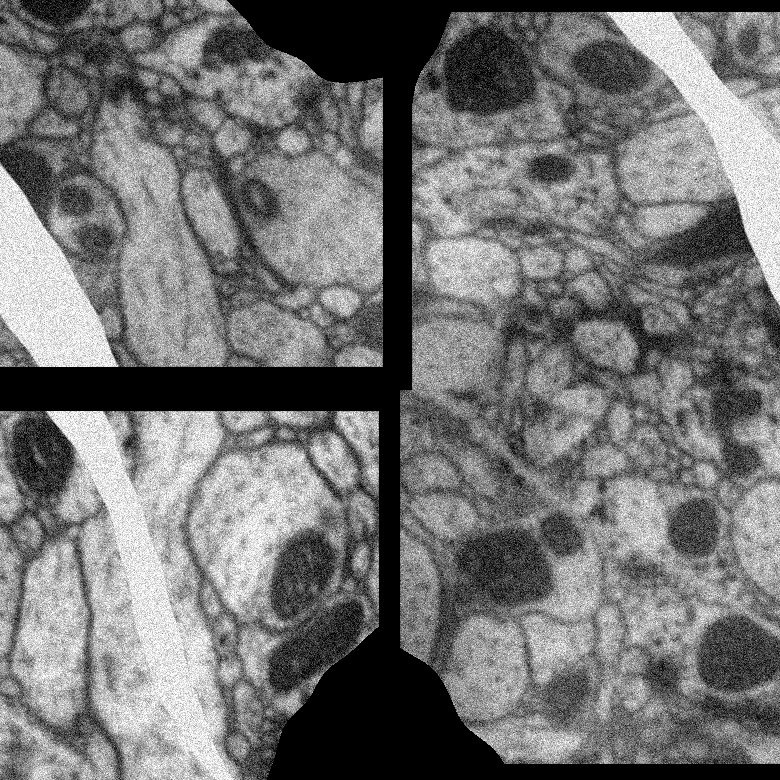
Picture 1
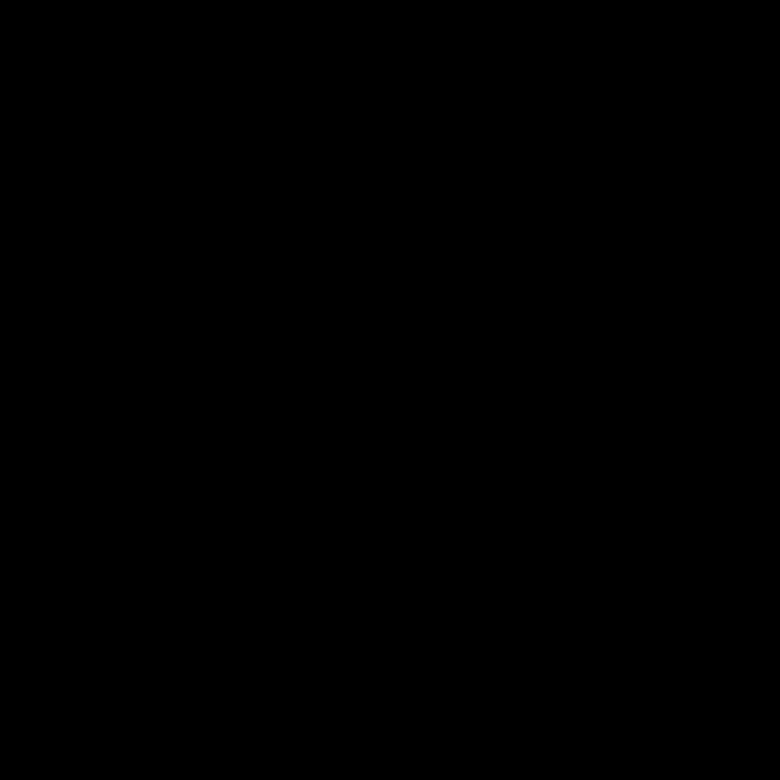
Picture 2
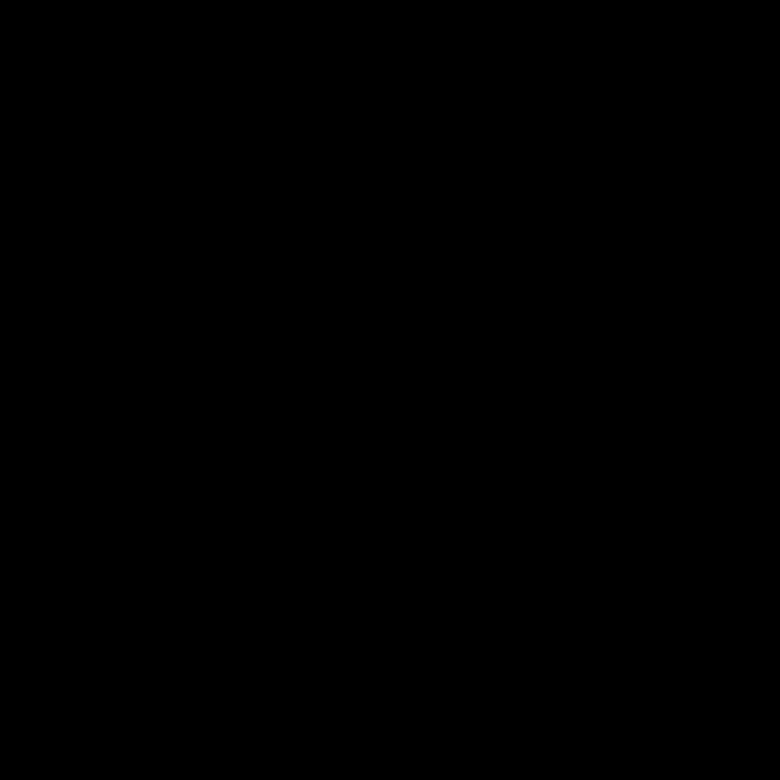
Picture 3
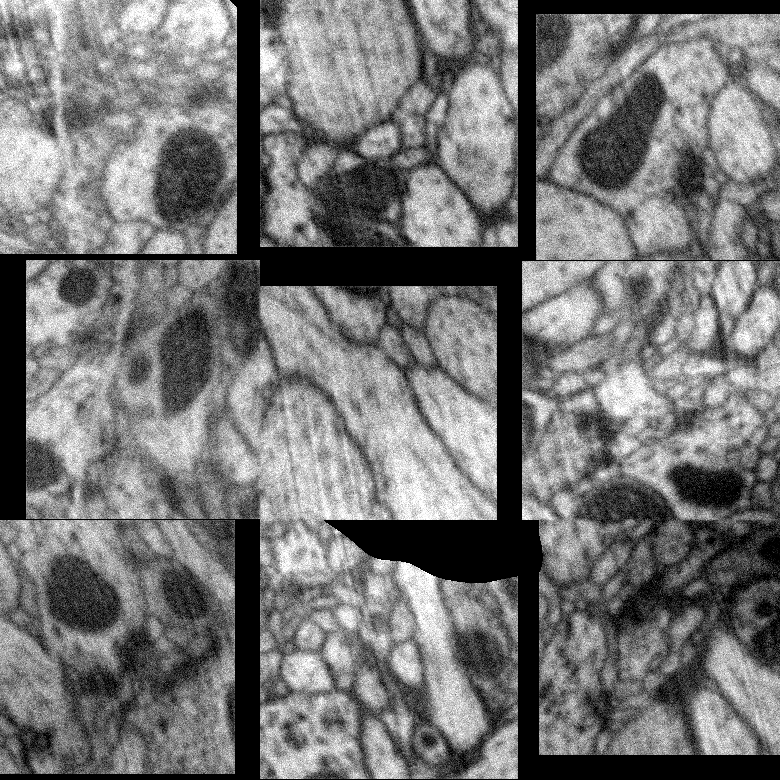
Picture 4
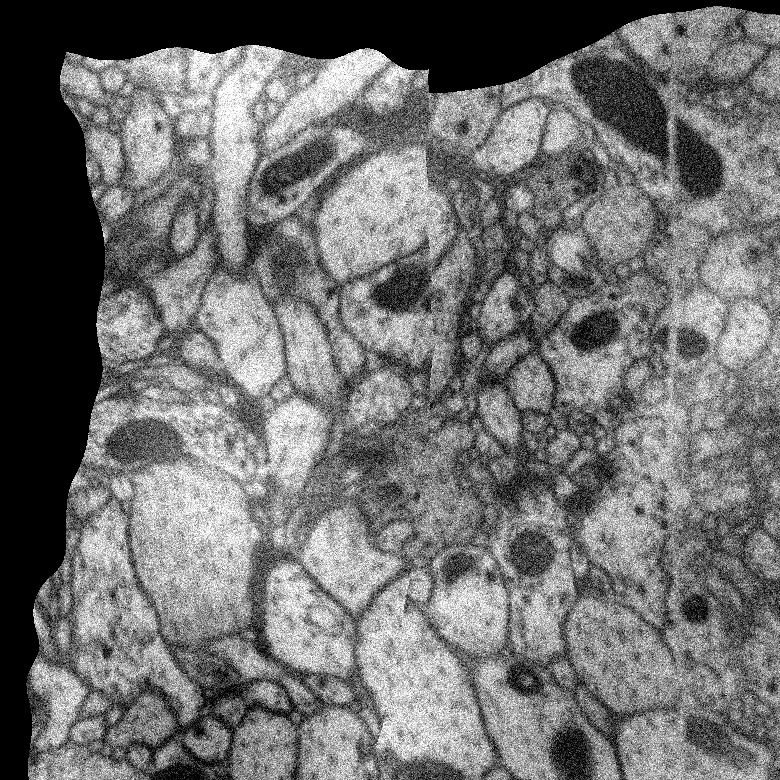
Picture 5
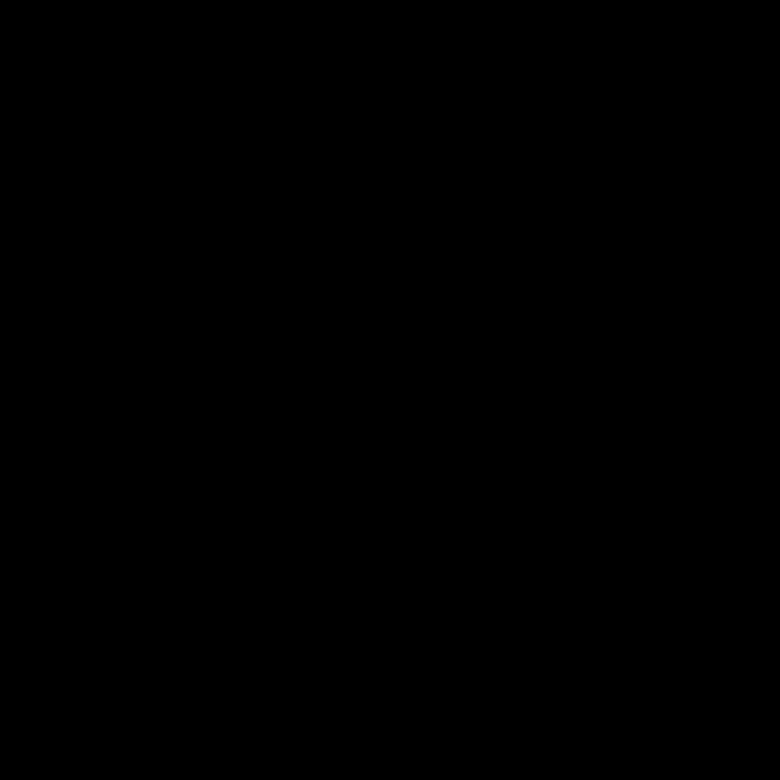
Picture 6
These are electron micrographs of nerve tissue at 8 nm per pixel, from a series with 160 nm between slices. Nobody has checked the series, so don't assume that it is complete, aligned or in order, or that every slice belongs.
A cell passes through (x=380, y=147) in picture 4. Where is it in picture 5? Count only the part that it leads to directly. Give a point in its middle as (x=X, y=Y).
(x=206, y=740)

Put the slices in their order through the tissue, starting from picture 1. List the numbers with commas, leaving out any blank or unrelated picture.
1, 4, 5

